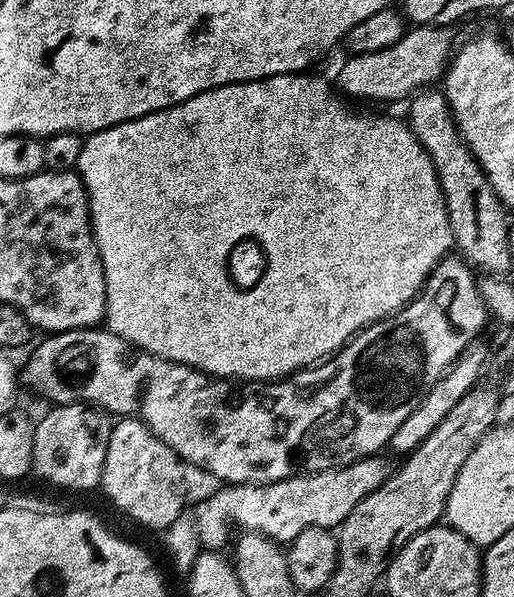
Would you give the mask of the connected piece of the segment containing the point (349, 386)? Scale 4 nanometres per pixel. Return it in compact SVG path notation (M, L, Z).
M445 258L437 264L435 270L428 276L423 288L416 293L404 308L399 308L392 316L384 320L374 322L368 328L363 328L357 336L352 337L347 344L337 350L333 356L329 356L319 366L305 368L299 372L292 373L291 376L282 380L273 380L271 382L248 382L243 385L241 392L232 392L234 388L233 381L221 380L219 378L209 378L204 372L199 372L196 368L191 368L178 362L163 360L161 356L155 356L149 352L142 352L138 348L131 347L123 340L118 338L118 334L109 332L107 327L97 326L94 328L79 328L78 330L66 330L55 334L48 334L43 337L44 341L33 350L25 362L24 368L19 369L18 380L21 385L24 384L32 392L37 392L40 396L45 396L49 405L57 404L90 404L116 418L136 418L144 421L146 427L153 432L170 450L174 450L184 461L185 465L201 468L204 472L209 472L214 479L220 480L221 485L226 484L269 484L270 482L282 482L291 476L298 476L301 473L313 473L329 471L332 468L346 467L347 464L354 463L356 460L366 459L367 456L375 456L381 450L387 449L392 443L394 430L414 414L418 402L422 402L425 394L434 387L438 378L450 370L450 366L459 356L470 347L477 343L480 331L484 328L484 319L489 319L489 311L485 307L483 298L480 297L477 288L477 277L473 269L469 267L463 259Z

